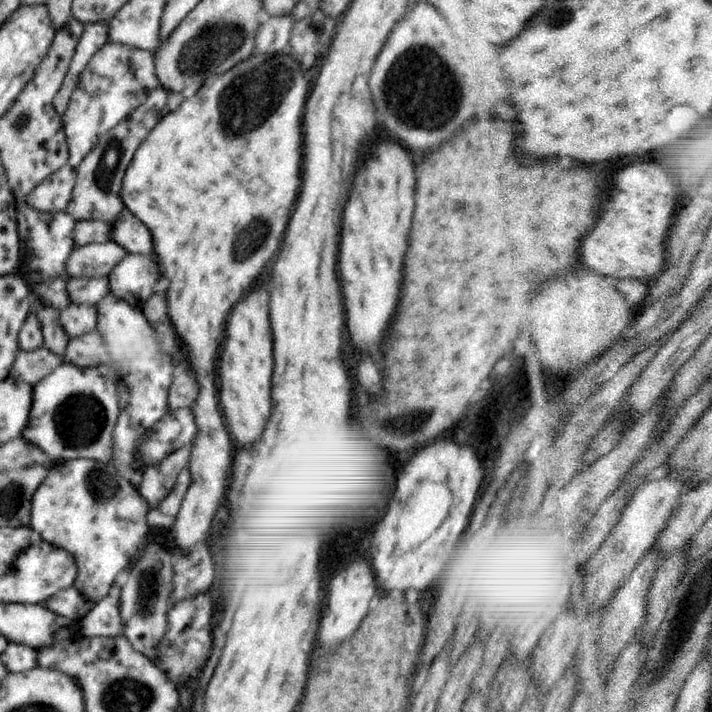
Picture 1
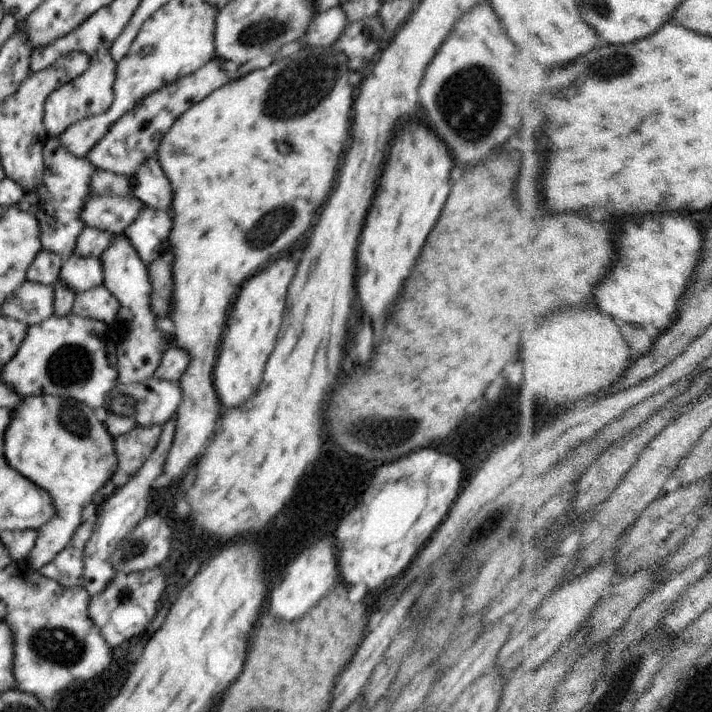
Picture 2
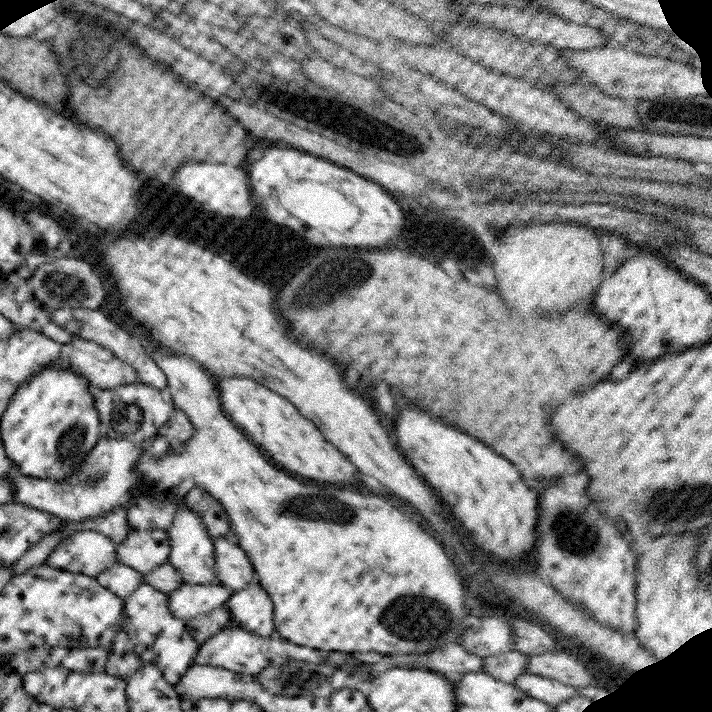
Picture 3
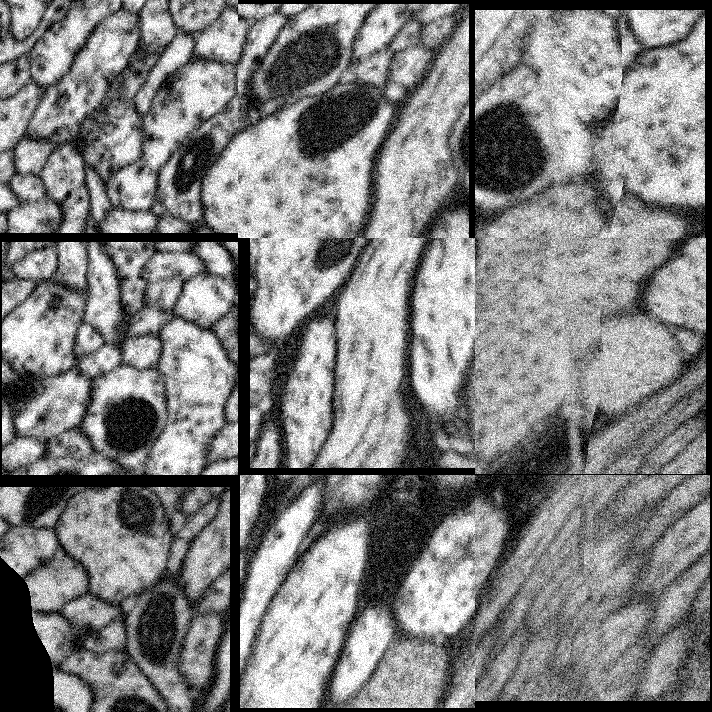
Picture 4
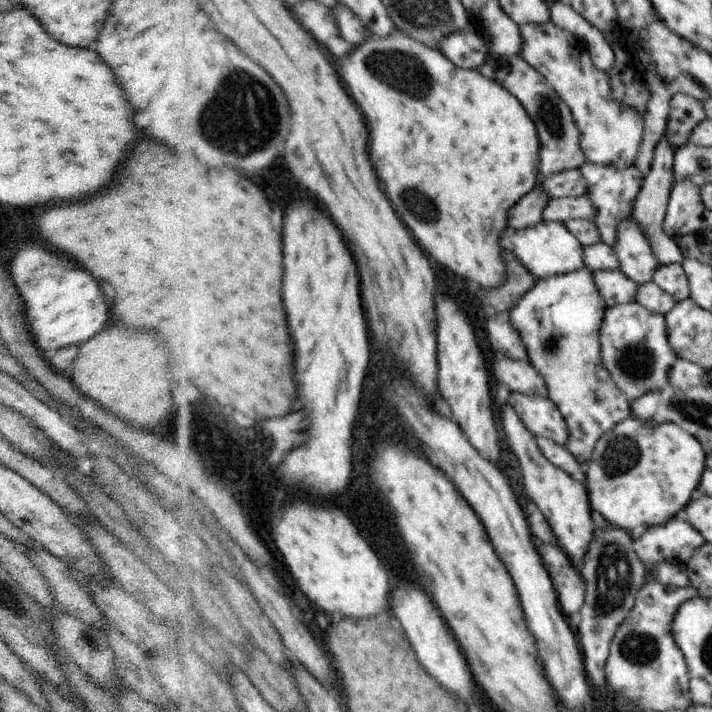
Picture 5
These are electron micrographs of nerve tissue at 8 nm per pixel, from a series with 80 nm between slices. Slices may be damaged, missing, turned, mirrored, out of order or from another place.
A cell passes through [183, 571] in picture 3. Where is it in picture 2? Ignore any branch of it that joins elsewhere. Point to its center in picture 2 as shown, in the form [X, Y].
[126, 277]

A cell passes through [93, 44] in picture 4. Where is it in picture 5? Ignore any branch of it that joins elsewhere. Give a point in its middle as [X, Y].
[672, 66]

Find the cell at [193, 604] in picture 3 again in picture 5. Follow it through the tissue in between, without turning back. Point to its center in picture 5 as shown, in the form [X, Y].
[560, 210]

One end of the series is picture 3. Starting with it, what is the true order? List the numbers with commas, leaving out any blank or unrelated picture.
3, 2, 1, 4, 5

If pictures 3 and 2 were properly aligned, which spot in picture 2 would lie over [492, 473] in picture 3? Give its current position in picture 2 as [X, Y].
[425, 189]

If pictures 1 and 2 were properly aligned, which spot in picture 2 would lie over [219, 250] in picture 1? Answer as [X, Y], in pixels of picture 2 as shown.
[242, 226]

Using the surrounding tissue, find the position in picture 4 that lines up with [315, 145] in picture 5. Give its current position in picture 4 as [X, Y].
[428, 183]

